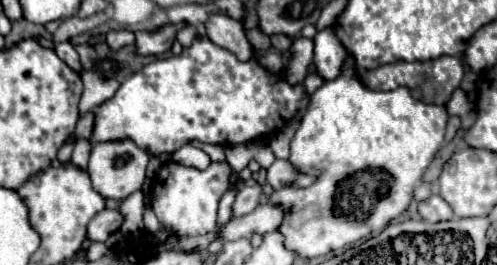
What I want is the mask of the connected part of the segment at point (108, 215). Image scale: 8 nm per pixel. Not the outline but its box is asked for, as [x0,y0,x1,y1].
[88,209,124,241]

